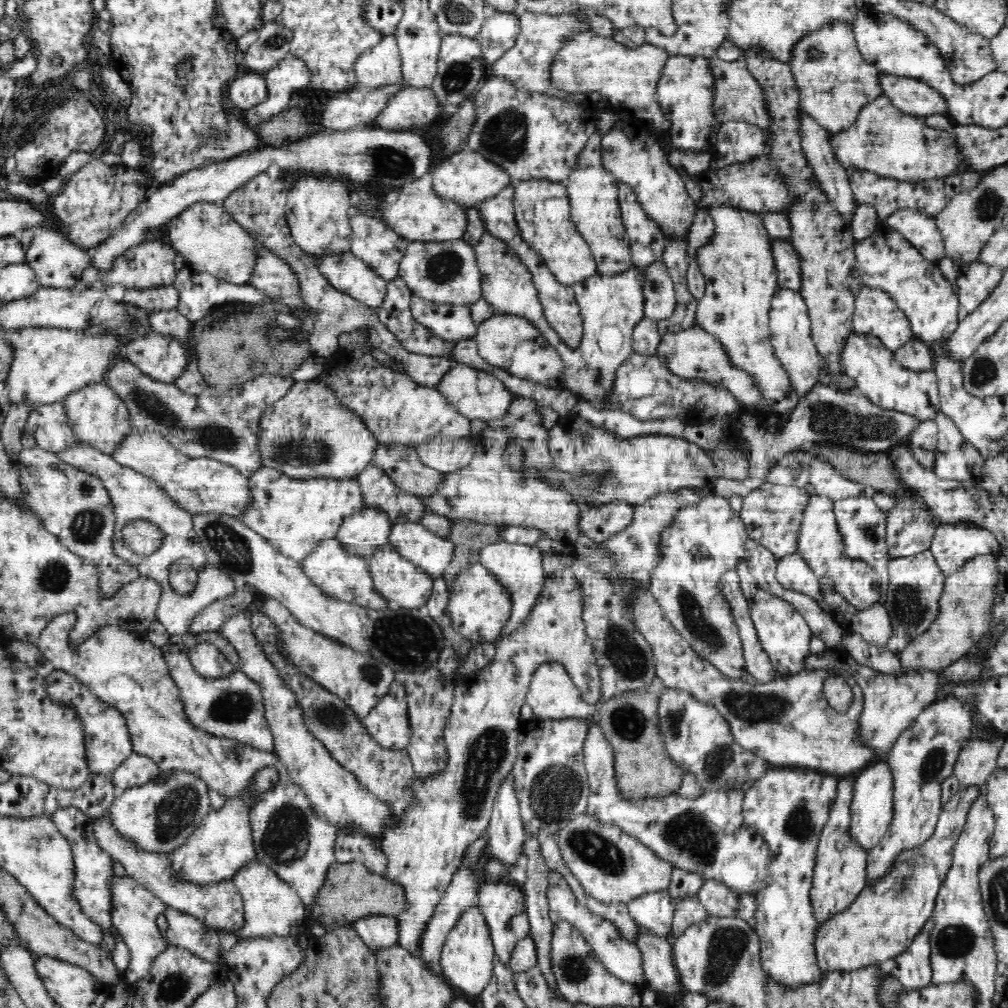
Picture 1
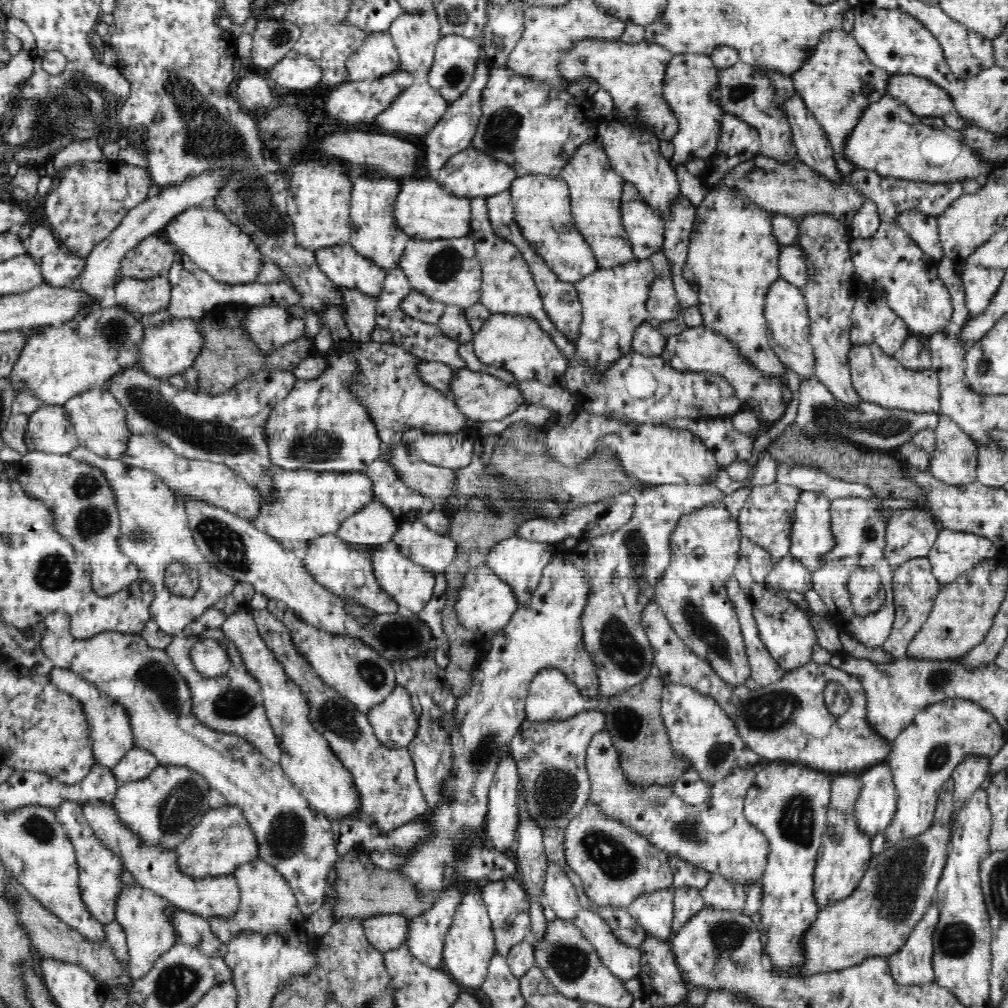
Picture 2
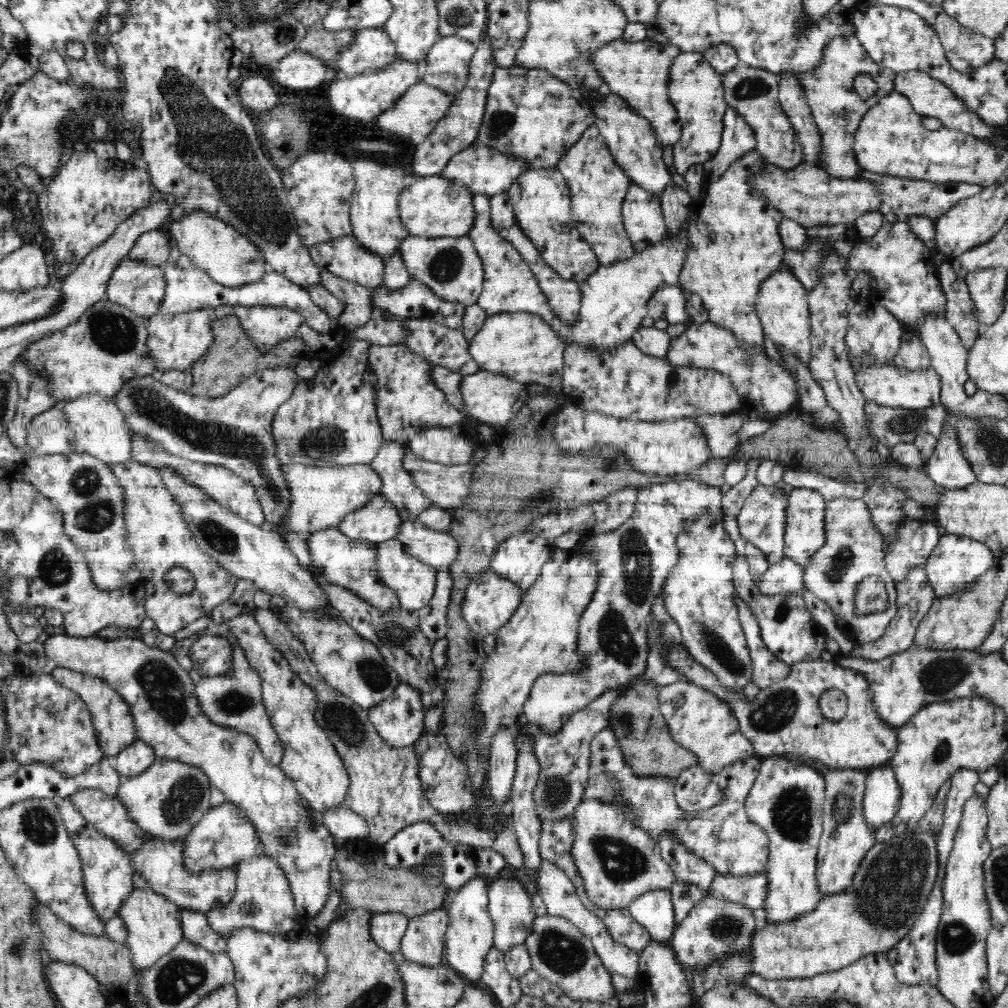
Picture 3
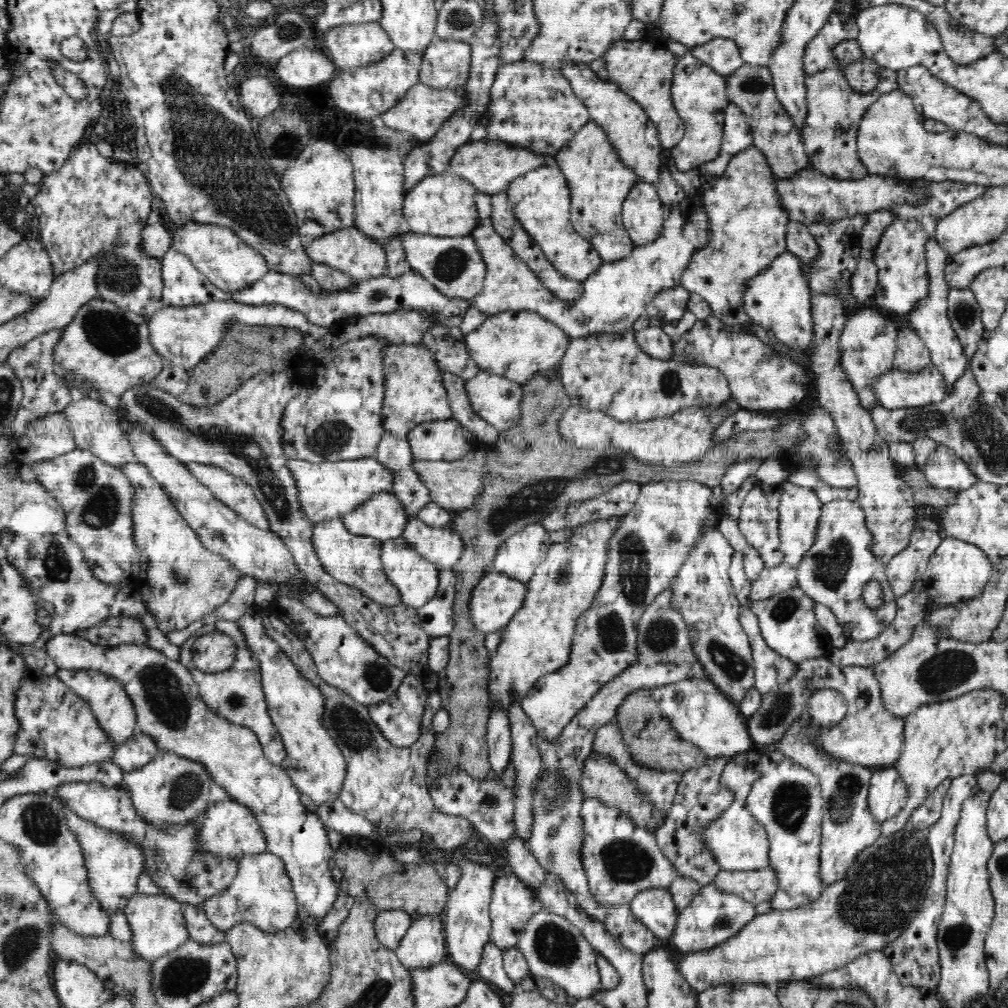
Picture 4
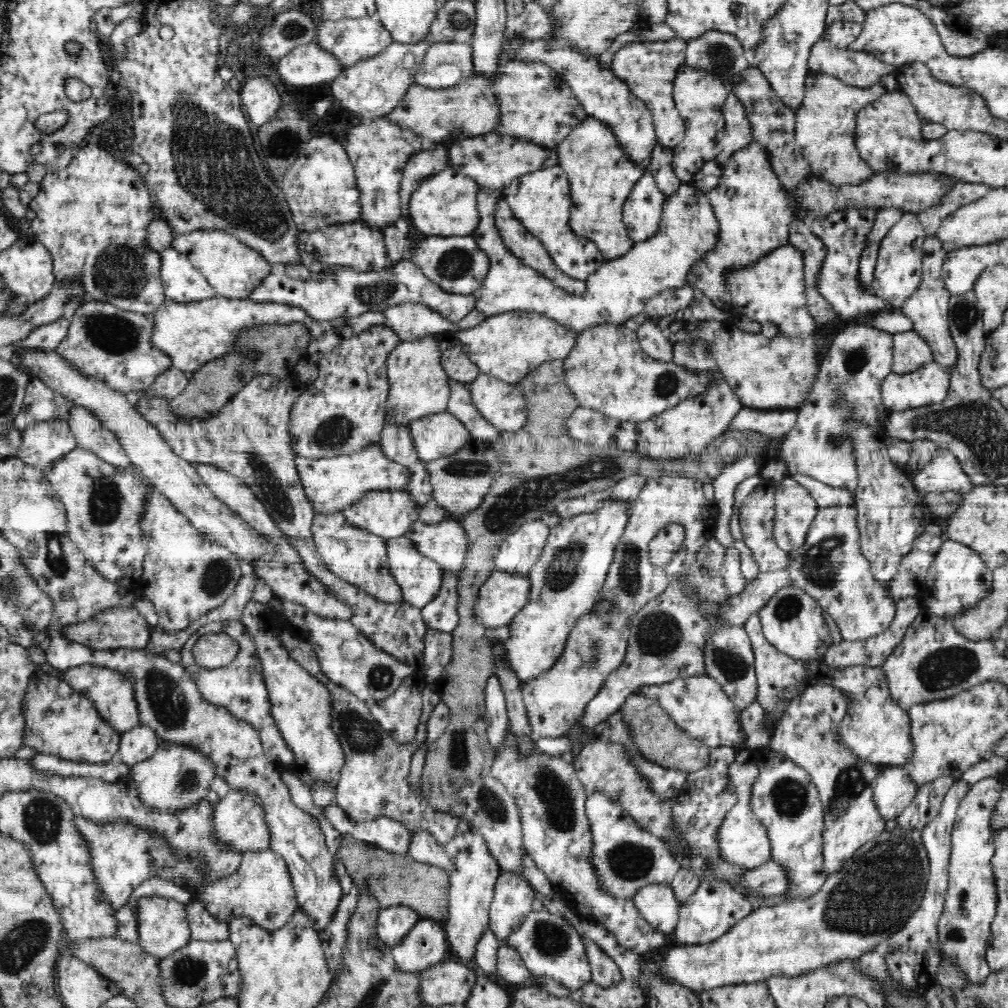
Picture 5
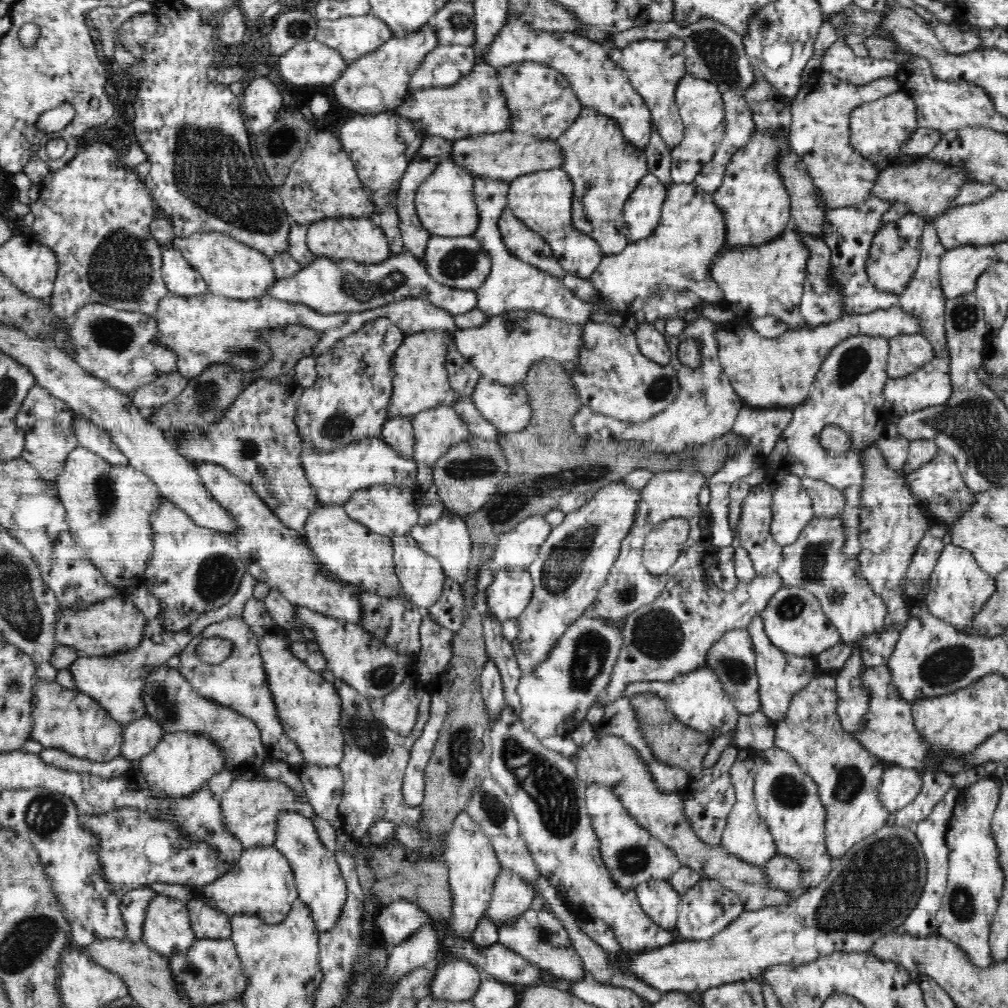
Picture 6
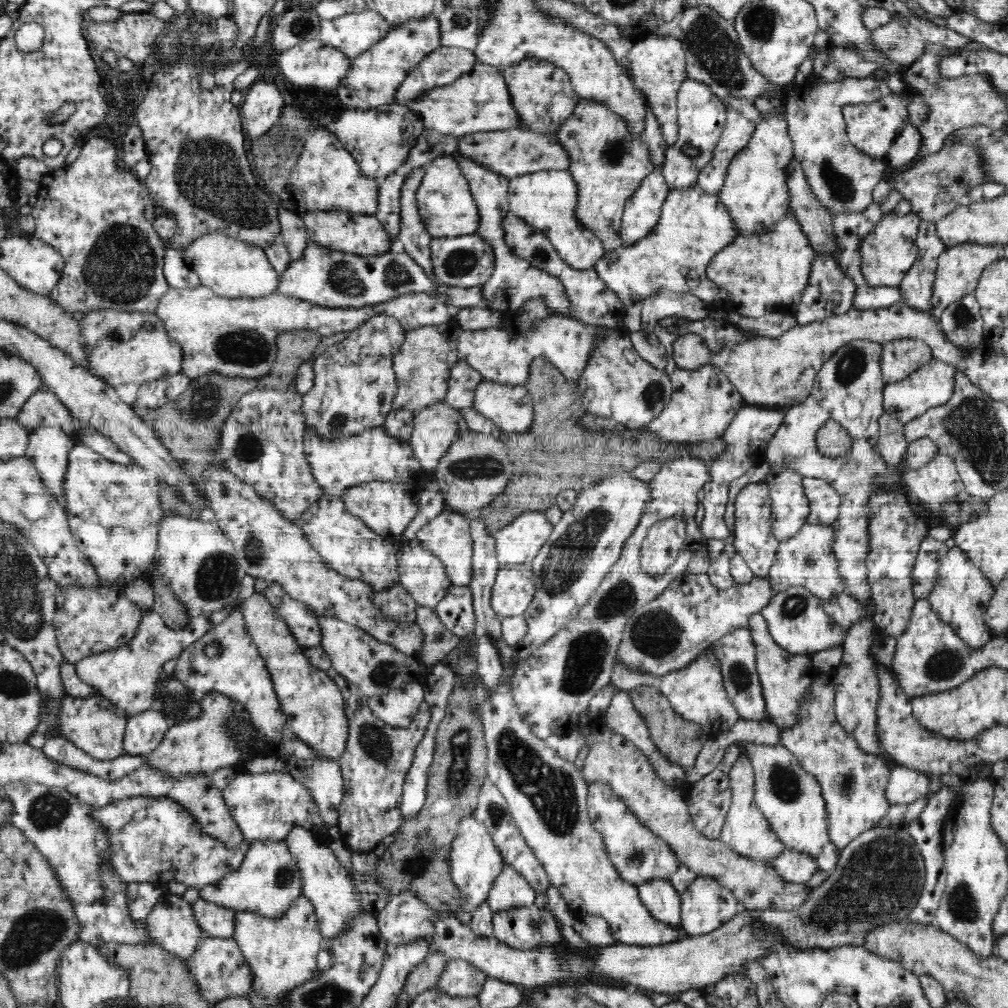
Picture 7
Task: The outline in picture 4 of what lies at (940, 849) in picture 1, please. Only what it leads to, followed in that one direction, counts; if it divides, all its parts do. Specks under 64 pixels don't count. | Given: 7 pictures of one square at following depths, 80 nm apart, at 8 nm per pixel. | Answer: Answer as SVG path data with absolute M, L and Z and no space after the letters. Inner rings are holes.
M908 821L902 830L891 837L883 837L868 845L849 864L846 876L826 885L820 896L811 903L792 910L757 914L731 939L705 951L679 954L674 951L674 961L680 974L696 993L725 984L768 984L778 981L802 981L812 976L843 967L860 955L886 948L912 923L925 899L933 875L933 860L927 841L929 828L918 830Z

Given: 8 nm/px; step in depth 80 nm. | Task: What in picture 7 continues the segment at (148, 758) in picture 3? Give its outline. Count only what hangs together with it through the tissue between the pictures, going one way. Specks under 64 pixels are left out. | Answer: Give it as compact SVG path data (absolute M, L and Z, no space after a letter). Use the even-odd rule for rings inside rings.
M158 707L132 716L127 720L123 738L125 754L142 756L150 754L162 742L170 727L167 716Z

